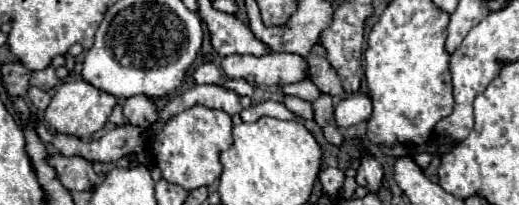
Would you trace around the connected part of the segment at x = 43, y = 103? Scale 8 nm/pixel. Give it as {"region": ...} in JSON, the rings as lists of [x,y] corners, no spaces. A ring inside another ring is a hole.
{"region":[[[29,87],[27,99],[29,99],[29,103],[33,105],[35,111],[45,111],[49,101],[51,101],[51,93],[47,93],[47,91],[39,89],[39,87]]]}

